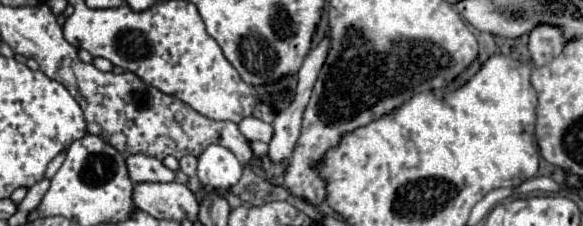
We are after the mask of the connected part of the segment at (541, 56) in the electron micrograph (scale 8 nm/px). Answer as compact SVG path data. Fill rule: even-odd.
M538 25L530 31L528 49L534 61L534 67L542 67L550 63L550 59L558 57L562 53L566 39L558 25Z

